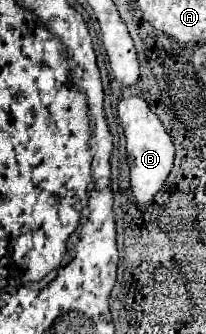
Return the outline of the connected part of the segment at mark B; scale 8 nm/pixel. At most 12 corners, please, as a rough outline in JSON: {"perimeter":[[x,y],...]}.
{"perimeter":[[137,97],[117,103],[131,193],[149,203],[173,167],[173,143]]}

